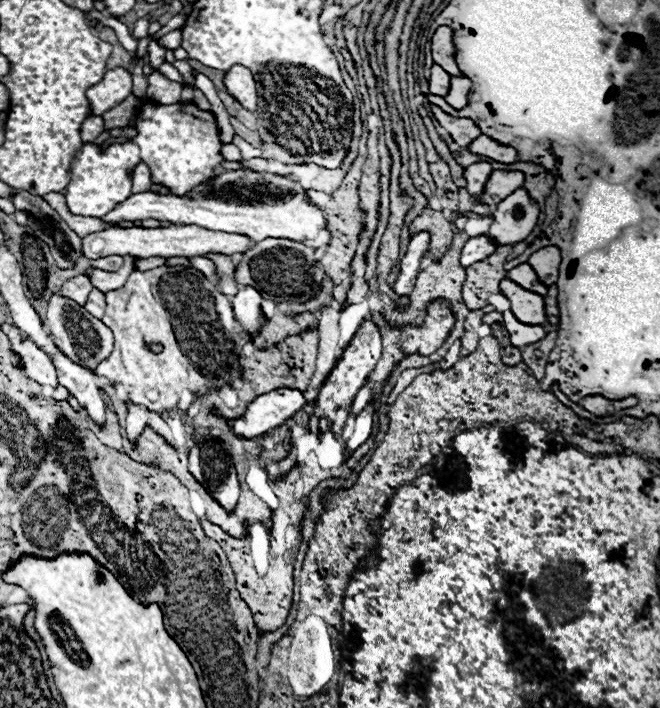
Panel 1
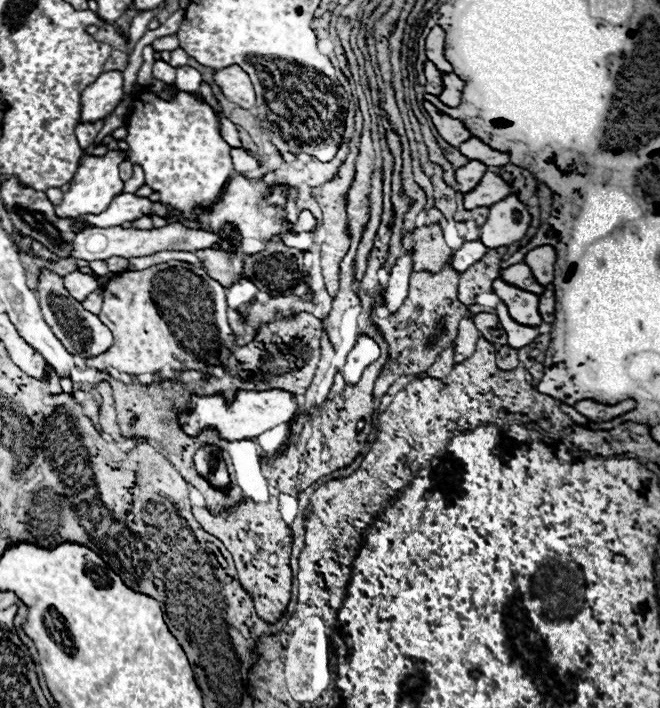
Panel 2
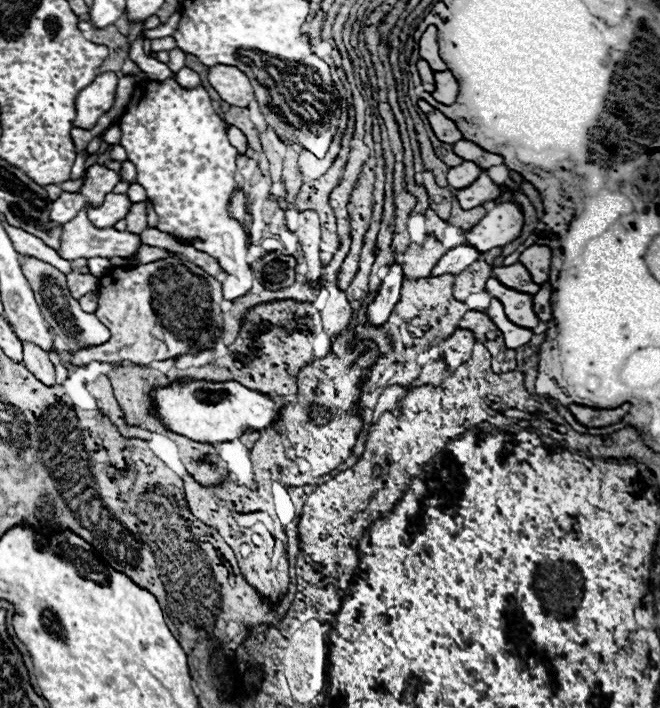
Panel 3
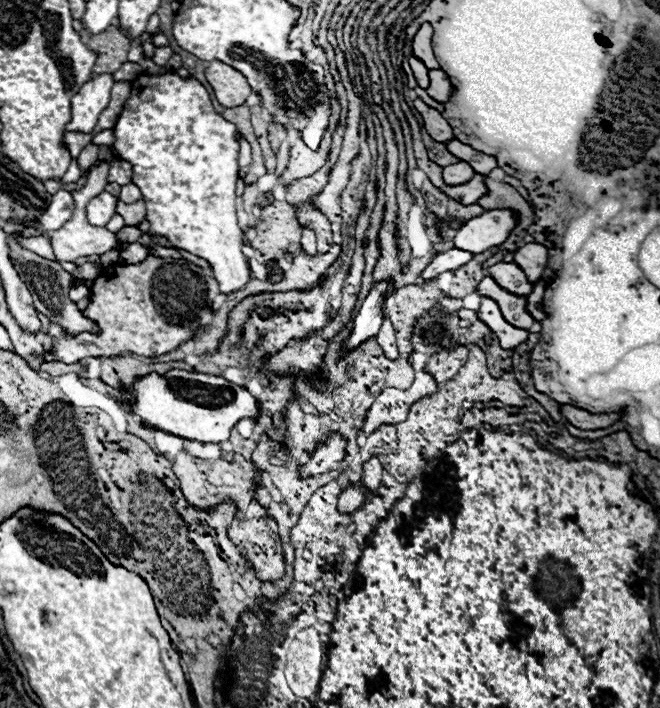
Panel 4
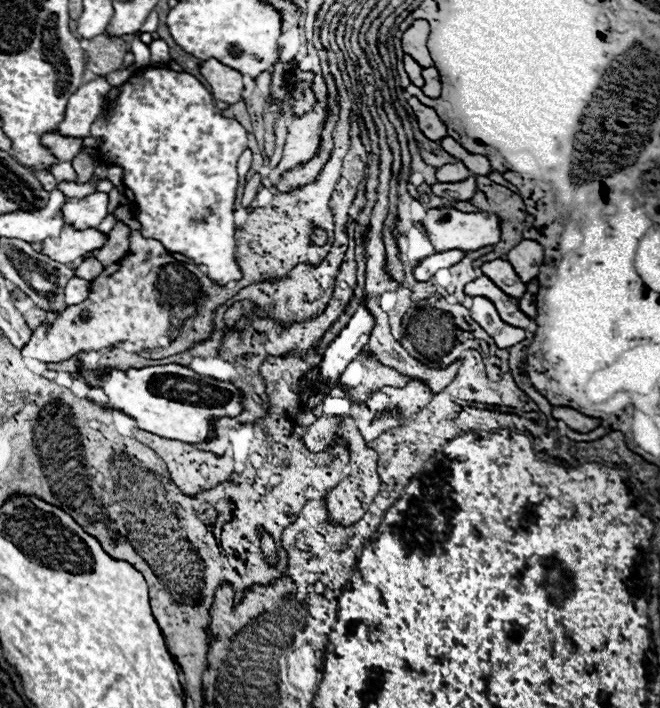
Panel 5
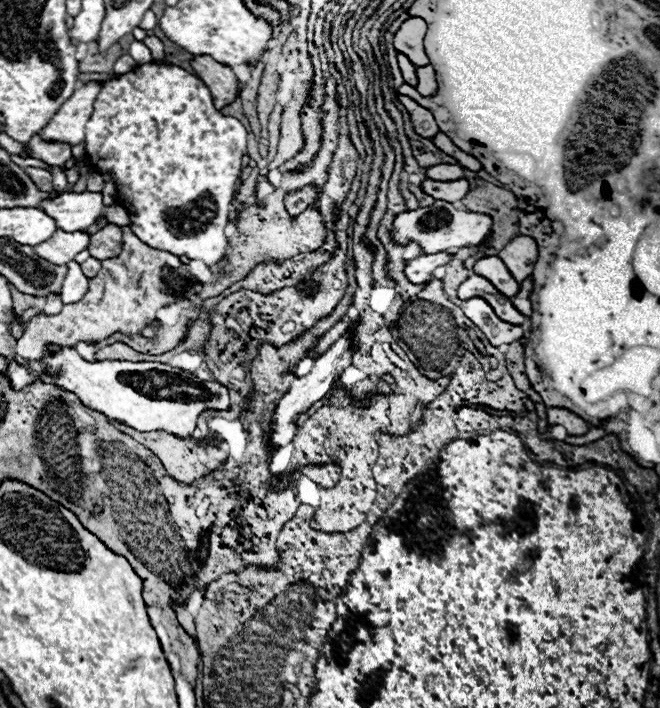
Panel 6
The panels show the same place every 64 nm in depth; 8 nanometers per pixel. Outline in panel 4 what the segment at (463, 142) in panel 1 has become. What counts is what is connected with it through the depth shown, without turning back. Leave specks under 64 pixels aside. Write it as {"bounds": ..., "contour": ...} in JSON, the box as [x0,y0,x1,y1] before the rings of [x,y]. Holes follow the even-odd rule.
{"bounds":[414,98,454,142],"contour":[[[420,98],[414,100],[414,108],[420,112],[422,120],[424,120],[424,128],[426,132],[436,140],[436,142],[448,142],[454,138],[450,124],[440,116],[440,112],[436,112],[434,108],[426,106]]]}

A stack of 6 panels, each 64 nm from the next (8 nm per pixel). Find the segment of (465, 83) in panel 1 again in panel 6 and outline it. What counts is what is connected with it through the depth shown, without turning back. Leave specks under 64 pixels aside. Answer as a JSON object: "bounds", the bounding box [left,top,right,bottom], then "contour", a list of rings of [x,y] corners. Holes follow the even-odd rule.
{"bounds":[416,64,436,96],"contour":[[[430,64],[428,66],[418,66],[416,68],[416,76],[418,76],[416,90],[422,96],[432,96],[432,92],[436,92],[436,74],[434,74],[434,68]]]}

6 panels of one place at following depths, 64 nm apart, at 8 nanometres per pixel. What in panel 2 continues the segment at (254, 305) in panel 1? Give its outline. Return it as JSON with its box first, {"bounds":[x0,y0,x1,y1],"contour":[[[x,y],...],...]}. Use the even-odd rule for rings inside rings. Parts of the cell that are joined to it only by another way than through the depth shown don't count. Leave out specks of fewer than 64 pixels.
{"bounds":[226,278,256,308],"contour":[[[238,278],[238,280],[228,288],[226,300],[228,300],[228,306],[240,308],[244,302],[252,300],[254,296],[256,296],[256,286],[254,286],[248,278]]]}

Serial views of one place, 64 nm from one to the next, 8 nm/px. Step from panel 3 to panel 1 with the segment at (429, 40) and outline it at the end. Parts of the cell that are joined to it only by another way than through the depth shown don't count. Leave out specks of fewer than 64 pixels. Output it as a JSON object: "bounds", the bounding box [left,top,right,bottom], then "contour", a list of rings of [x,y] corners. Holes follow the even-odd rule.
{"bounds":[432,26,460,76],"contour":[[[440,26],[432,36],[432,58],[434,64],[442,66],[450,76],[460,76],[454,62],[454,44],[452,44],[452,30],[448,26]]]}

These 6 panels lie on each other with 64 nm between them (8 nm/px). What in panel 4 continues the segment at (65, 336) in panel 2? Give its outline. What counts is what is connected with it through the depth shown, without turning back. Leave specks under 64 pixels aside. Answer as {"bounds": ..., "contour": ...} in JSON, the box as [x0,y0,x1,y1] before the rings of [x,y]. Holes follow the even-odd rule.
{"bounds":[8,238,96,332],"contour":[[[8,238],[8,246],[10,246],[10,258],[12,258],[12,264],[14,264],[14,270],[18,272],[18,276],[22,278],[22,282],[28,286],[30,294],[32,294],[32,300],[34,300],[34,306],[38,312],[46,314],[50,318],[50,322],[58,324],[58,326],[64,326],[68,332],[82,332],[82,330],[96,330],[94,324],[90,320],[86,320],[78,306],[68,298],[68,288],[70,288],[70,280],[74,274],[66,272],[58,262],[52,262],[48,258],[42,258],[26,248],[20,246],[18,240],[14,238]]]}

